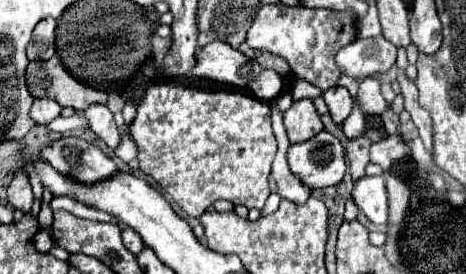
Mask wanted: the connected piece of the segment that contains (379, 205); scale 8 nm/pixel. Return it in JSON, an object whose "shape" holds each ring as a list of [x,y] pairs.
{"shape":[[[365,176],[355,182],[353,188],[353,200],[357,208],[373,222],[373,224],[385,224],[387,222],[387,210],[389,210],[389,198],[385,188],[383,176]]]}

